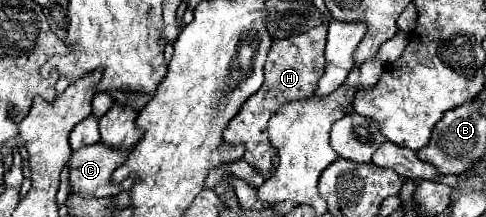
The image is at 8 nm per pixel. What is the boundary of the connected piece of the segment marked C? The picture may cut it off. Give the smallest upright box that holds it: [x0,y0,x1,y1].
[70,143,134,197]

